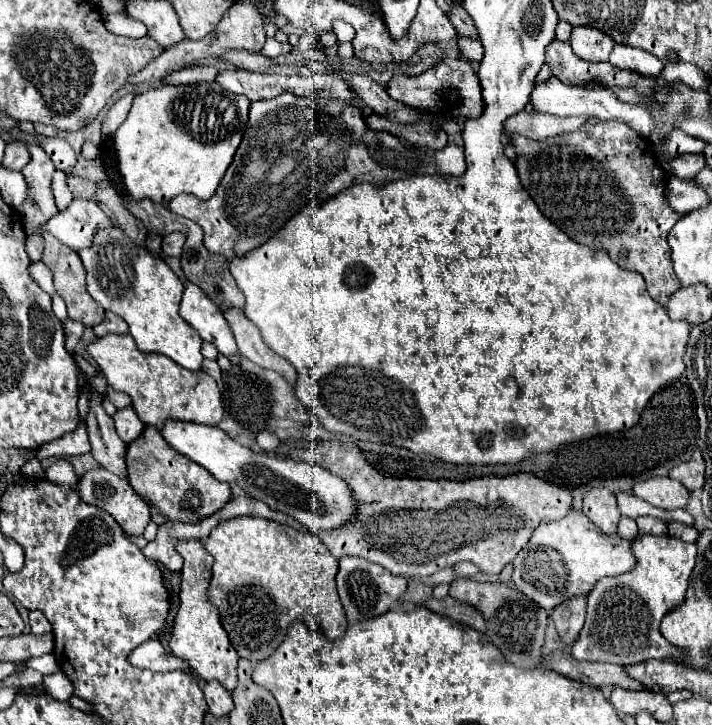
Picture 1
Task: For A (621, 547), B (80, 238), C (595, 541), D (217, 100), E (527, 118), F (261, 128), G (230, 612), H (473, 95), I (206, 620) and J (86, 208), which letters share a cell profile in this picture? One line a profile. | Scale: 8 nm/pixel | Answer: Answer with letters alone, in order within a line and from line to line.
A C
B J
D
E
F
G
H
I

